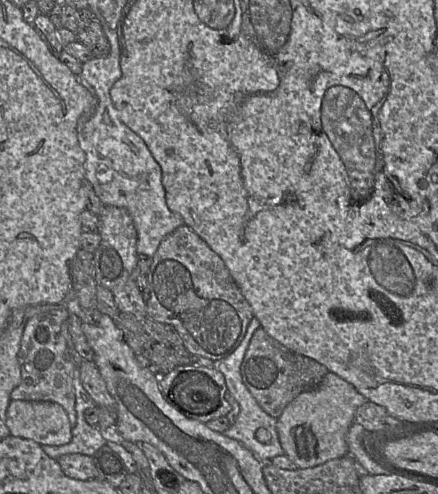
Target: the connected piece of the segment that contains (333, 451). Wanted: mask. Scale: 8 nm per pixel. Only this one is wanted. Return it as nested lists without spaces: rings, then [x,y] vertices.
[[[328,372],[314,389],[295,397],[277,419],[277,431],[284,454],[299,469],[315,467],[348,455],[347,433],[358,407],[368,400],[351,384]]]

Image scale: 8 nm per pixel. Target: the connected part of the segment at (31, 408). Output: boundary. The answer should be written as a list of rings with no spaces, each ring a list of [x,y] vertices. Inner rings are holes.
[[[11,400],[6,425],[10,435],[33,440],[41,446],[61,446],[72,439],[73,427],[67,413],[54,402]]]

